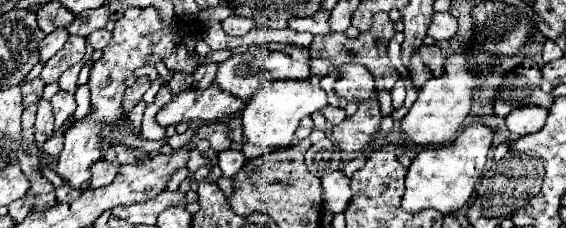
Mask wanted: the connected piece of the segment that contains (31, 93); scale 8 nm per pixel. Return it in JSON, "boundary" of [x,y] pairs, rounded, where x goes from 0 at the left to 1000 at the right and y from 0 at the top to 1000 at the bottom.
{"boundary":[[[62,342],[58,355],[48,355],[37,373],[37,408],[41,408],[41,469],[51,461],[51,434],[55,452],[65,452],[72,434],[72,408],[76,408],[76,382],[80,364],[72,355],[72,342]]]}

